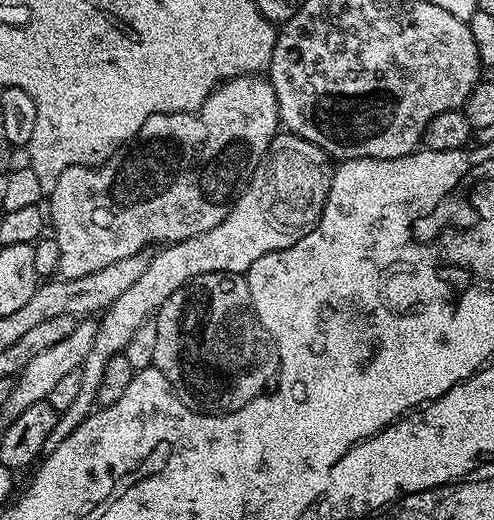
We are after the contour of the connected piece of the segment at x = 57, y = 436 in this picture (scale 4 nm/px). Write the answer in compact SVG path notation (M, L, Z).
M288 131L278 132L269 144L269 152L257 164L247 187L223 223L203 235L158 248L149 258L147 271L143 271L139 280L100 314L95 343L91 343L91 352L79 370L79 395L72 401L71 407L67 407L67 411L59 414L55 427L51 427L46 450L59 447L59 443L63 443L63 439L67 439L67 435L71 435L71 431L75 431L75 427L79 427L79 423L94 412L107 363L124 354L127 343L131 343L131 335L135 335L135 331L139 331L139 327L143 327L163 307L163 303L167 303L167 299L179 291L179 287L201 273L248 274L250 267L263 259L263 255L291 247L299 243L303 235L310 233L317 226L331 191L334 168L329 154L315 143Z

